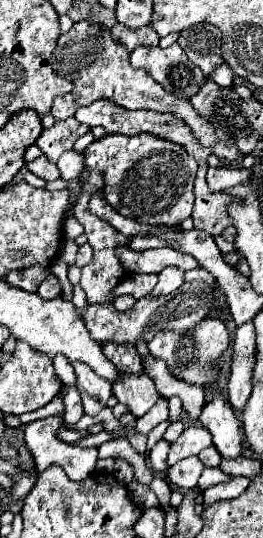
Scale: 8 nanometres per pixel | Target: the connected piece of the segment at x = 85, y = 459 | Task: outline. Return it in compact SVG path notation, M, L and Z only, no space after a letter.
M63 413L61 415L51 415L45 419L37 419L25 425L25 443L29 445L33 457L35 457L35 469L37 473L43 473L49 465L61 465L67 473L69 479L73 481L83 481L89 475L93 475L95 471L95 461L97 461L97 449L85 449L85 451L75 451L73 445L63 443L61 439L57 439L57 431L63 427Z

